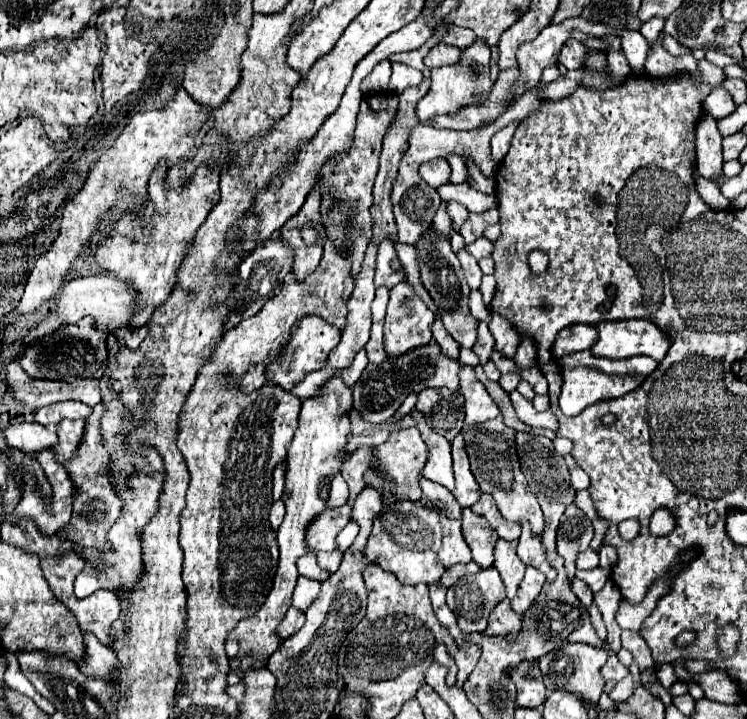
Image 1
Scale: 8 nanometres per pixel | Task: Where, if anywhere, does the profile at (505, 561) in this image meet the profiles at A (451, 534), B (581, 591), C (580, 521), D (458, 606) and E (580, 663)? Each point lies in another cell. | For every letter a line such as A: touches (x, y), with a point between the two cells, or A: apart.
A: apart
B: apart
C: apart
D: touches (501, 578)
E: apart

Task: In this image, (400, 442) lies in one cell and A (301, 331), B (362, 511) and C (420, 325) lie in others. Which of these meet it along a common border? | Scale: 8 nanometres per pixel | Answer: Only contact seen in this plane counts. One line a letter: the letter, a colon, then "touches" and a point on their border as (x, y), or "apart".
A: apart
B: touches (373, 487)
C: apart

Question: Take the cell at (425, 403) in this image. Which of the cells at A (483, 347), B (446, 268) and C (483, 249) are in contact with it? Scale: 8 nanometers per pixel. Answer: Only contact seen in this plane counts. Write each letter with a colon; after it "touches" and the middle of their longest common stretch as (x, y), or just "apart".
A: apart
B: apart
C: apart

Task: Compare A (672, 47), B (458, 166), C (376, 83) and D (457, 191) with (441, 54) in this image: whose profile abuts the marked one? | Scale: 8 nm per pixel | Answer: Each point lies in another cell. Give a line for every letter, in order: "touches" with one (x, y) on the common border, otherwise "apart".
A: apart
B: apart
C: apart
D: apart

